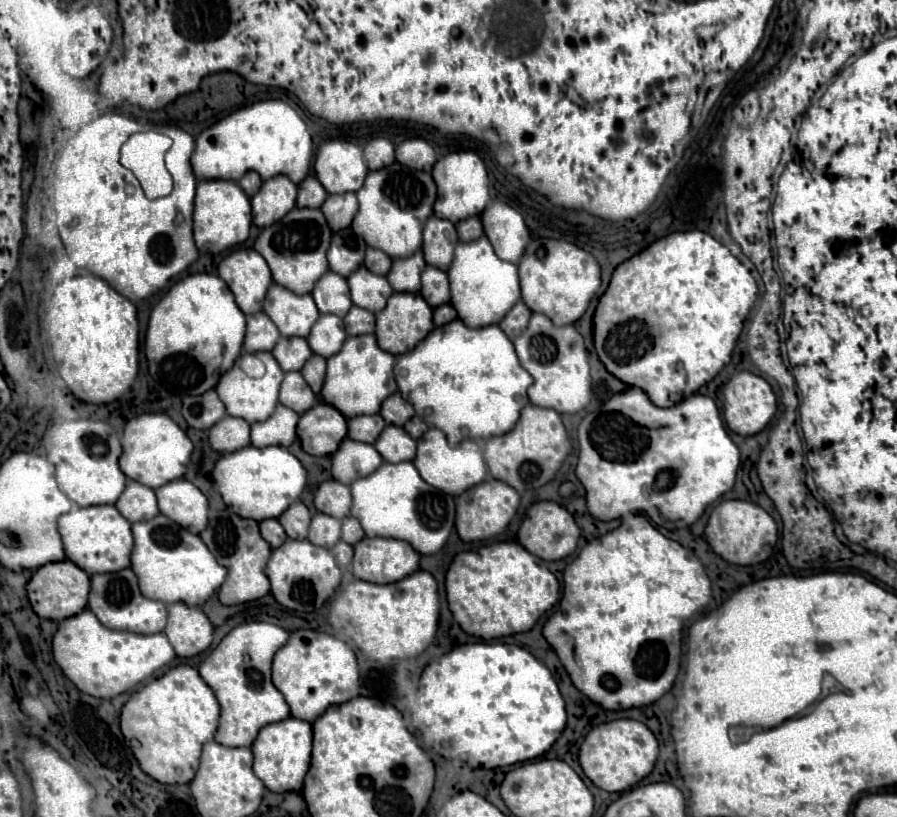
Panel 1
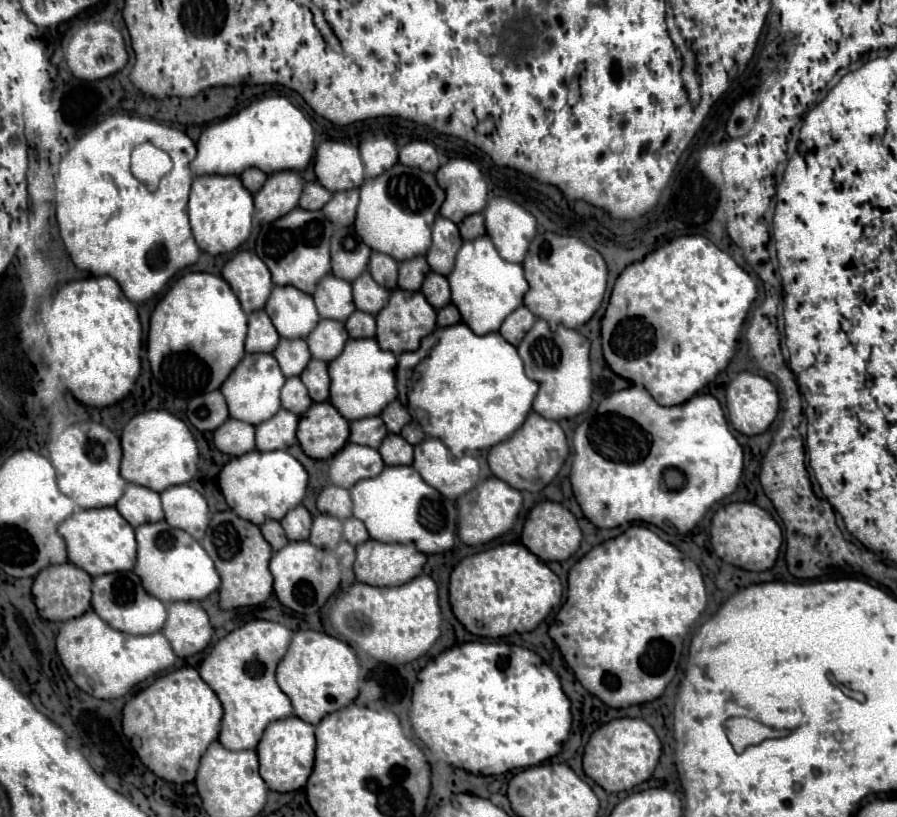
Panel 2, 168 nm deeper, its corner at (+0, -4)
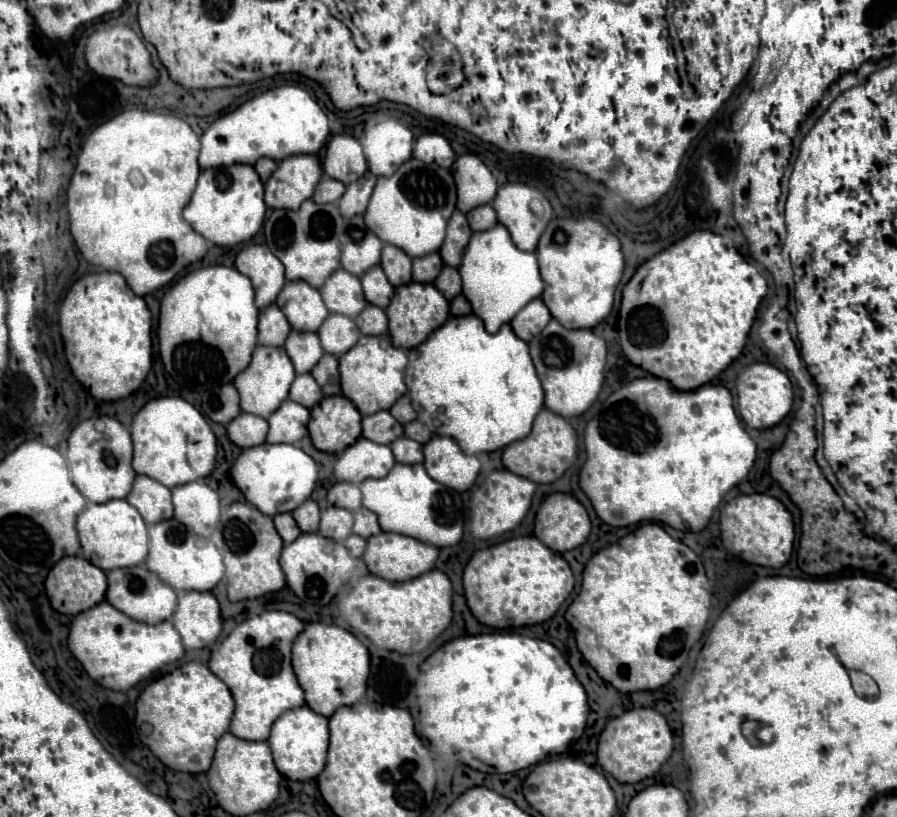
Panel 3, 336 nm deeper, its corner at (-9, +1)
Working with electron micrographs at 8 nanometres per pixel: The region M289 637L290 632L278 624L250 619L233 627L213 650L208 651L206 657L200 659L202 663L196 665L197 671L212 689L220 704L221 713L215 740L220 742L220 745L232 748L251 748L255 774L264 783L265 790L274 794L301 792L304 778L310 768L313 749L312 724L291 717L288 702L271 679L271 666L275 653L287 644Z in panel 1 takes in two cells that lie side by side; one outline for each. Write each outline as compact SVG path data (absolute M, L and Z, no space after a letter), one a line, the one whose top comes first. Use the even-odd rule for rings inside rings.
M250 619L235 626L196 668L204 682L212 689L221 713L215 740L232 748L251 748L252 742L265 725L291 716L283 693L274 686L271 666L275 653L287 644L290 632L273 622Z
M288 716L260 729L256 740L252 742L251 750L255 774L264 783L265 790L274 794L301 792L304 778L310 768L312 749L312 724L303 719Z

